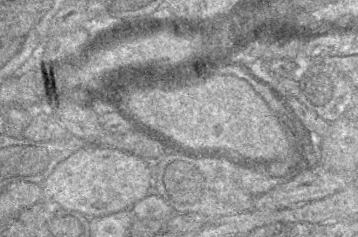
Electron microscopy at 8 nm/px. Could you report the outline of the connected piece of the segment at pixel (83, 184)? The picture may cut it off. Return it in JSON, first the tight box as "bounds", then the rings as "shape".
{"bounds":[40,145,153,216],"shape":[[[87,145],[60,162],[40,185],[43,190],[43,201],[59,204],[65,209],[78,211],[85,216],[107,216],[131,208],[153,192],[152,163],[115,148]]]}

